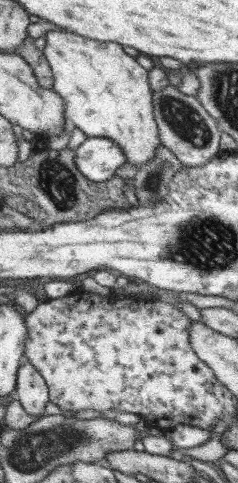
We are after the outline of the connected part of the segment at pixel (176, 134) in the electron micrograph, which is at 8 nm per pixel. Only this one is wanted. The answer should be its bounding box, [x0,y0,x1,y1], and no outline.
[153,85,222,167]

